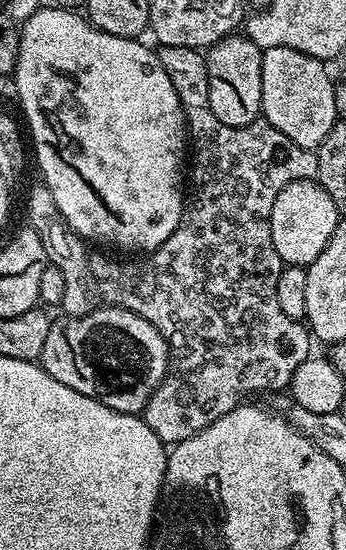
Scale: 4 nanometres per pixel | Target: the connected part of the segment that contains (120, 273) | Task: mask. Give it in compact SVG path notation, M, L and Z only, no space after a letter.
M162 45L156 50L156 55L163 63L163 71L167 71L167 76L171 78L171 87L175 87L175 95L179 95L179 103L185 111L187 137L191 142L193 194L191 192L188 194L185 212L181 214L179 219L179 227L175 227L172 235L159 248L152 250L148 255L142 256L145 257L142 261L116 261L113 257L104 257L103 254L96 253L93 250L96 248L91 247L90 242L74 233L65 224L63 215L55 203L55 195L51 195L51 191L44 183L37 183L37 186L30 191L29 198L25 201L25 213L29 216L28 228L34 229L43 243L48 264L59 267L60 273L63 274L63 284L67 287L63 290L63 299L59 306L60 312L63 311L62 314L71 317L82 317L85 313L106 307L130 309L131 312L137 313L143 319L147 319L147 323L151 323L151 327L155 327L155 331L159 335L163 335L163 339L169 344L169 372L165 374L165 380L162 381L161 386L153 392L151 399L146 403L143 420L147 423L147 427L151 427L151 431L155 431L155 435L159 435L159 439L164 441L166 446L172 447L183 439L191 439L191 435L203 431L203 427L215 423L215 419L219 419L223 415L227 415L227 411L237 408L248 398L245 397L248 393L261 393L264 389L277 389L273 391L288 390L291 375L295 375L295 367L299 367L299 363L303 363L311 356L311 349L309 349L311 333L306 322L291 319L291 315L283 315L283 310L279 307L279 299L275 295L275 286L279 283L283 262L279 251L275 251L275 243L271 239L269 220L271 219L271 207L275 207L275 199L279 195L279 191L283 191L283 187L287 187L287 183L316 178L317 155L314 150L299 147L299 143L287 139L287 135L283 135L283 131L279 131L273 124L264 119L258 119L243 127L231 127L227 123L219 123L219 119L215 119L215 115L209 106L209 68L205 62L206 54L202 50L192 49L191 47Z

